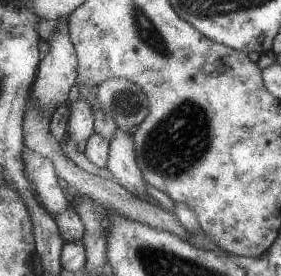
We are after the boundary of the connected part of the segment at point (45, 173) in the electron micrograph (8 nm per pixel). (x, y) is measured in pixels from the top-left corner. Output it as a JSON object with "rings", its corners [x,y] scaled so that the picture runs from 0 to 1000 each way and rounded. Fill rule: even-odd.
{"rings":[[[93,547],[85,558],[93,638],[114,659],[114,688],[149,725],[157,754],[199,793],[199,775],[228,768],[249,732],[235,717],[228,685],[206,667],[199,601],[185,594],[178,572],[157,569],[110,547]]]}

